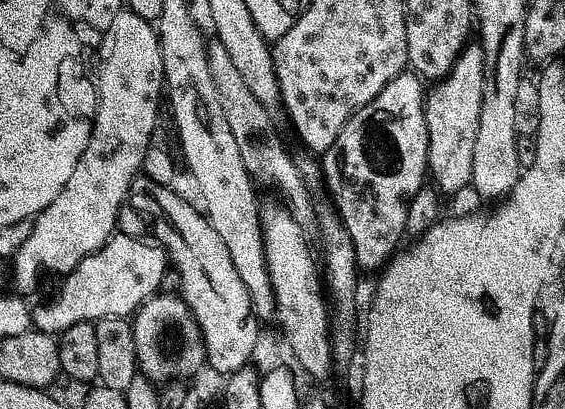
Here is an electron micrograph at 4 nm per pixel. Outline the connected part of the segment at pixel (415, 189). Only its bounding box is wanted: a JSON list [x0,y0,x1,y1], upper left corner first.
[321,129,425,270]

